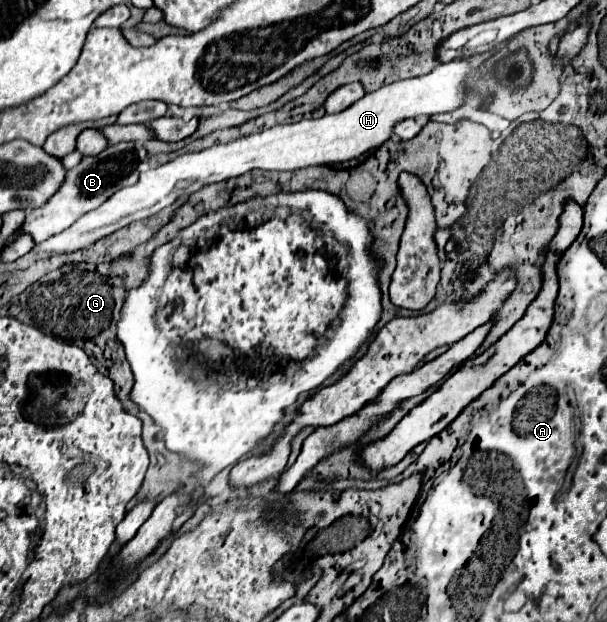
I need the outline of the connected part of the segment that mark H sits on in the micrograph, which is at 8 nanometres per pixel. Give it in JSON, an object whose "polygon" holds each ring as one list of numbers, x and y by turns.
{"polygon":[[500,43,498,47,482,55,464,57,452,63,442,63,438,69,434,69,428,75,420,75,420,77,390,83,388,87,380,87,378,91,366,93,346,111,340,111,336,115,324,115,320,119,298,121,290,125,276,125,262,133,246,135,232,143,214,145,198,153,186,153,156,169,142,171,136,185,116,191,106,203,102,203,98,209,84,213,66,231,54,235,52,239,46,239,44,243,36,243,34,253,40,253,40,251,42,253,72,253,72,251,84,249,96,243,98,239,114,233,116,229,130,225,132,221,146,219,158,213,160,209,172,205,182,195,192,195,204,185,238,177,250,169,294,171,308,165,334,165,334,163,346,163,348,159,360,157,364,151,370,151,372,147,378,147,386,139,390,139,392,135,390,131,396,121,410,119,416,115,430,117,434,113,454,111,456,107,460,107,466,97,466,85,464,85,466,73,470,73,472,67,480,67,486,59,490,59,502,47,504,43]]}

